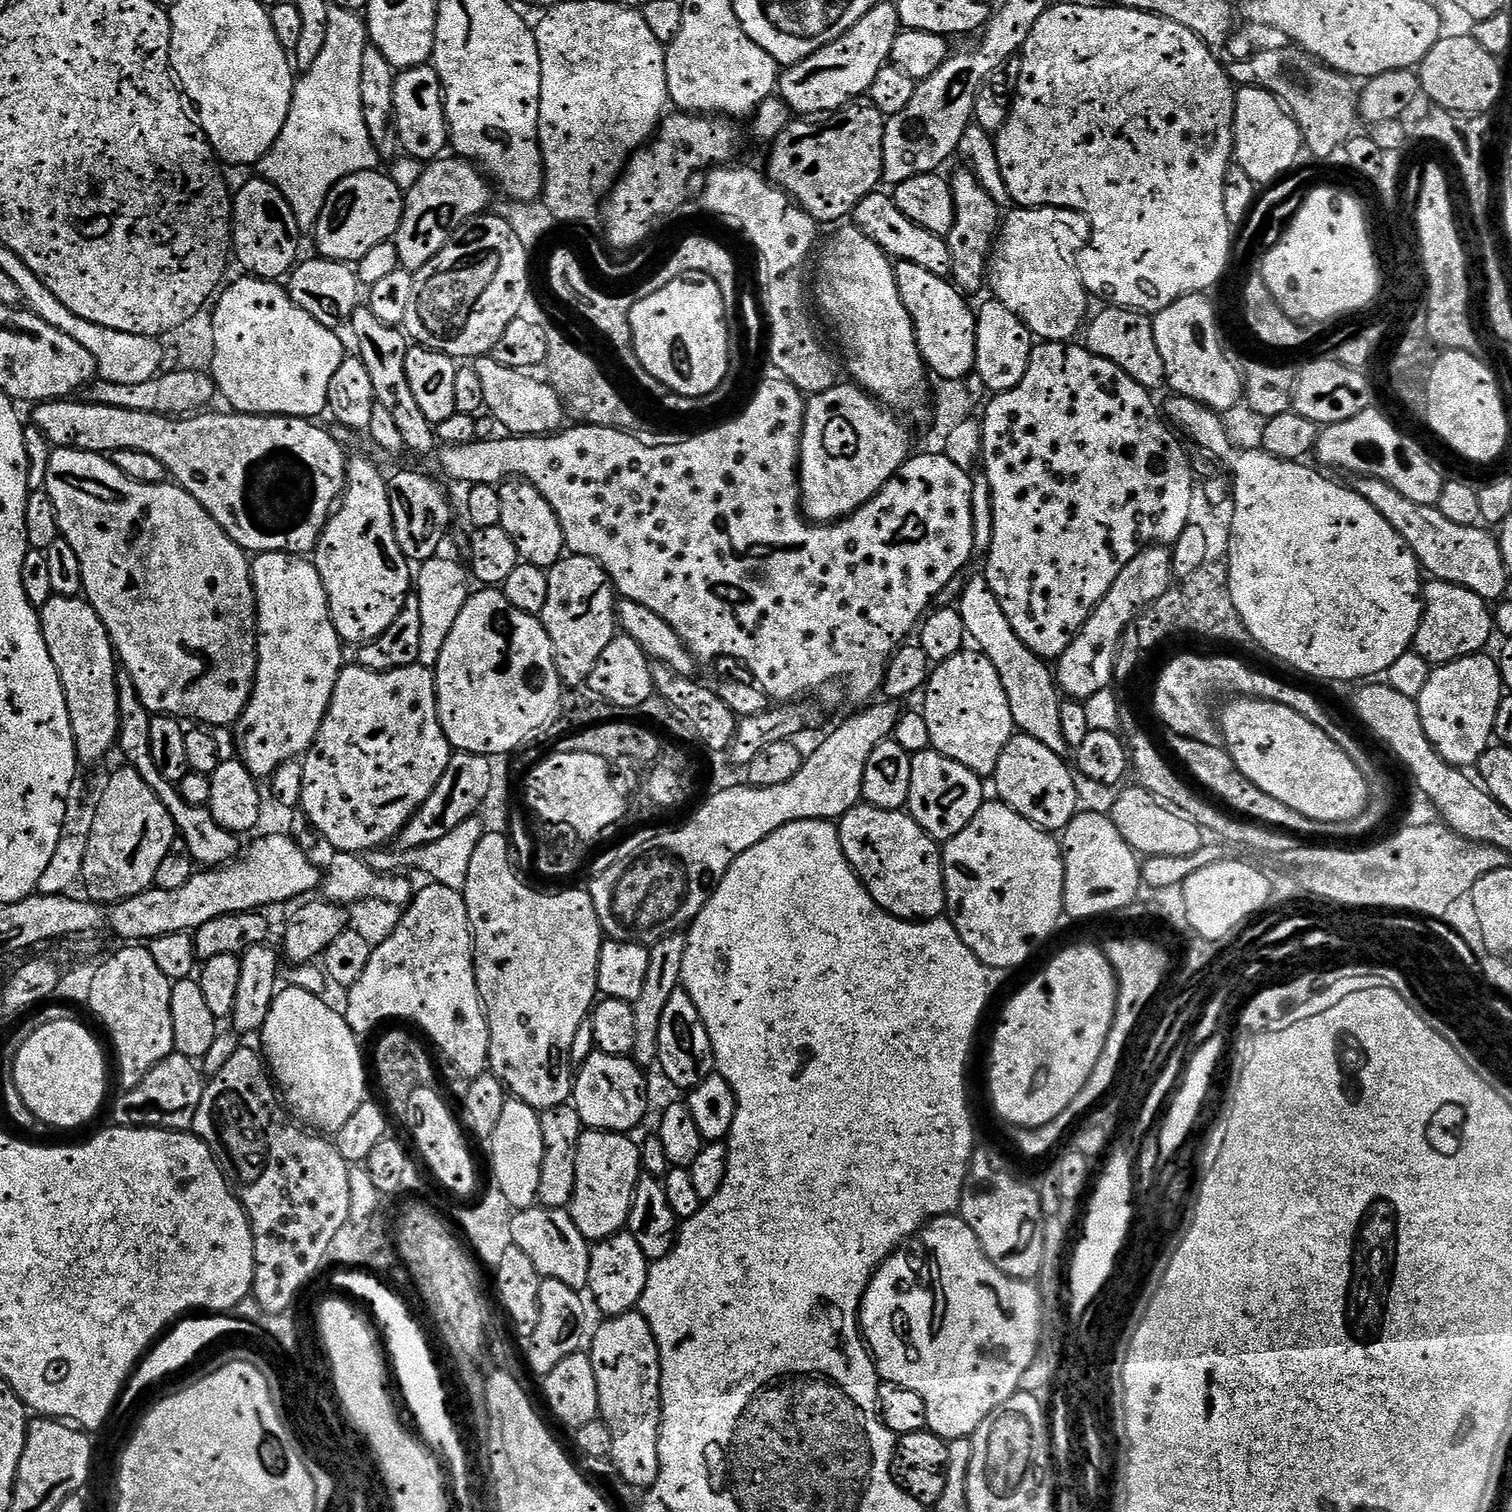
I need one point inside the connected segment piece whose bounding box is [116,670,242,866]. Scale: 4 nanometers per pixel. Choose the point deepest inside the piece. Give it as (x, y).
(209, 844)

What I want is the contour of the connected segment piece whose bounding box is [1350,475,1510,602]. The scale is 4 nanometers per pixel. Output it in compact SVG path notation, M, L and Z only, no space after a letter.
M1353 475L1351 480L1352 491L1366 498L1366 502L1370 502L1370 506L1374 506L1374 510L1378 510L1378 514L1382 514L1398 534L1402 534L1406 546L1414 550L1414 558L1418 558L1421 569L1431 579L1462 586L1478 594L1485 602L1496 602L1504 596L1510 574L1502 558L1500 541L1493 533L1492 536L1488 533L1491 531L1487 527L1458 526L1443 516L1439 507L1410 502L1410 498L1398 494L1398 490L1385 480L1357 475Z

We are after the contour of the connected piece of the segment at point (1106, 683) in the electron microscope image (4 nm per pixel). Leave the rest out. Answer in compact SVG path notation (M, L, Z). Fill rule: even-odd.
M1149 546L1130 562L1126 562L1122 574L1118 574L1106 598L1098 602L1074 642L1070 642L1060 659L1055 661L1054 673L1059 691L1065 697L1085 702L1099 691L1111 689L1118 667L1116 643L1123 638L1127 628L1129 631L1135 625L1140 613L1158 598L1162 598L1162 594L1166 594L1173 583L1171 547Z

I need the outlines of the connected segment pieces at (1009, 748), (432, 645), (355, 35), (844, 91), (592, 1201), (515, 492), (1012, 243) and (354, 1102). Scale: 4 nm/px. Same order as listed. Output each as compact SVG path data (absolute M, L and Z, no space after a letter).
M1023 734L1013 735L998 758L995 795L1022 814L1032 824L1037 824L1053 834L1063 830L1077 814L1076 780L1073 769L1066 765L1065 757L1048 750L1040 741Z
M437 554L431 560L423 561L419 568L414 576L414 594L418 598L418 607L422 610L422 647L419 664L423 668L435 669L442 654L442 646L446 646L446 638L450 638L450 630L454 630L454 622L458 622L458 614L462 614L462 606L466 606L468 601L470 572L458 561L447 560L444 554Z
M335 6L329 7L329 12L322 54L318 54L314 66L310 66L310 70L303 72L296 80L286 126L282 126L282 134L278 134L274 146L270 146L258 165L259 175L270 181L282 194L282 198L290 202L290 210L294 210L294 218L302 230L315 229L318 214L322 214L322 206L339 180L350 174L371 172L379 169L382 164L362 114L362 53L370 42L365 17L360 12Z
M895 3L874 6L846 34L822 46L810 58L789 64L779 73L778 95L793 113L801 117L817 116L820 112L837 112L853 100L859 100L871 89L874 78L892 59L894 38L902 31Z
M585 1130L578 1142L578 1178L574 1182L574 1198L570 1211L574 1226L590 1242L599 1242L625 1231L636 1184L642 1175L640 1150L633 1137L618 1132Z
M513 478L499 485L502 498L502 518L500 528L510 534L510 542L518 550L521 561L545 570L555 566L565 555L564 535L558 522L558 514L550 510L550 502L538 494L534 485L519 478Z
M1013 207L1011 211L1003 217L999 233L996 237L996 243L992 245L992 255L988 265L988 275L986 277L987 287L992 288L991 295L995 299L1000 300L1010 310L1014 310L1014 314L1018 314L1018 318L1032 331L1033 337L1039 338L1044 342L1068 342L1073 339L1072 336L1076 331L1083 329L1088 316L1088 302L1090 293L1085 290L1084 283L1080 277L1080 266L1078 263L1078 248L1072 245L1072 228L1064 221L1065 213L1058 208L1021 208Z
M285 987L277 991L270 1006L270 1014L266 1014L266 1022L258 1033L258 1039L264 1043L262 1055L270 1069L270 1075L282 1093L283 1103L287 1111L301 1125L320 1134L335 1134L346 1126L346 1122L354 1115L354 1110L362 1106L366 1099L364 1091L368 1088L368 1080L364 1077L364 1056L360 1053L361 1041L355 1032L350 1030L348 1021L339 1011L335 1012L324 996L315 996L301 988Z

